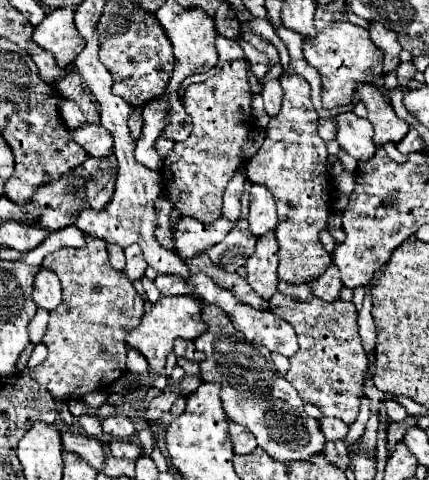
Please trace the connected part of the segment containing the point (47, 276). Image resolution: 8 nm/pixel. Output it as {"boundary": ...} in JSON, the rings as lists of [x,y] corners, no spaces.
{"boundary":[[[40,270],[34,278],[34,294],[32,294],[34,302],[38,308],[44,308],[44,310],[54,310],[60,300],[62,300],[62,286],[60,286],[60,280],[54,272],[48,272],[48,270]]]}

